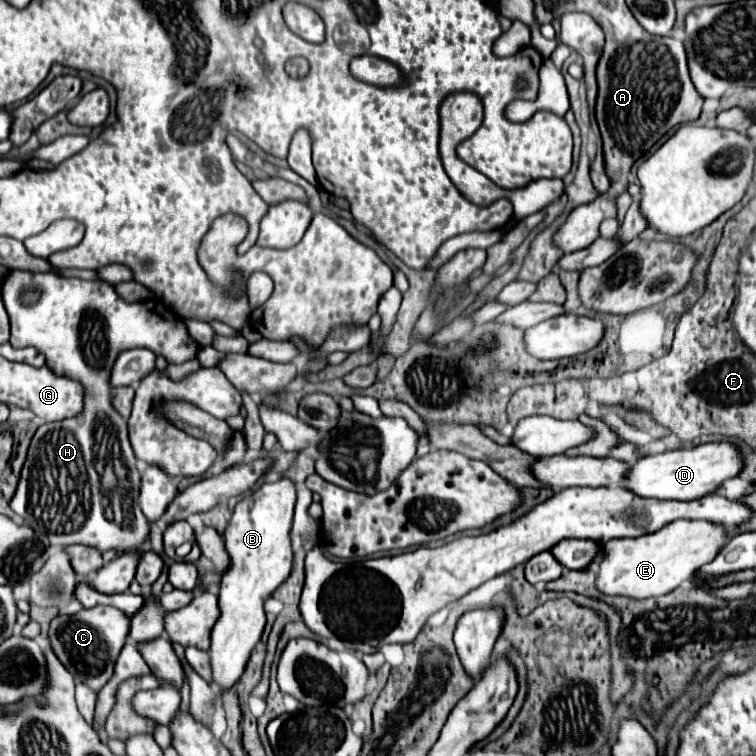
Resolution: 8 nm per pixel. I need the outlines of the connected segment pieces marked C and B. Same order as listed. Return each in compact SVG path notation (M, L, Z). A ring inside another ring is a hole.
M94 607L82 609L76 615L54 617L48 629L48 639L52 651L56 653L60 663L72 673L74 681L88 685L94 693L100 693L100 689L112 677L112 669L120 655L120 649L126 643L128 629L130 619L126 619L122 611L114 607Z
M278 479L264 483L258 491L244 497L224 531L224 545L230 557L228 569L220 581L220 617L210 635L210 663L212 681L210 687L216 697L222 697L244 673L254 645L266 625L264 601L288 579L292 569L292 543L290 527L296 503L296 489L290 479Z

